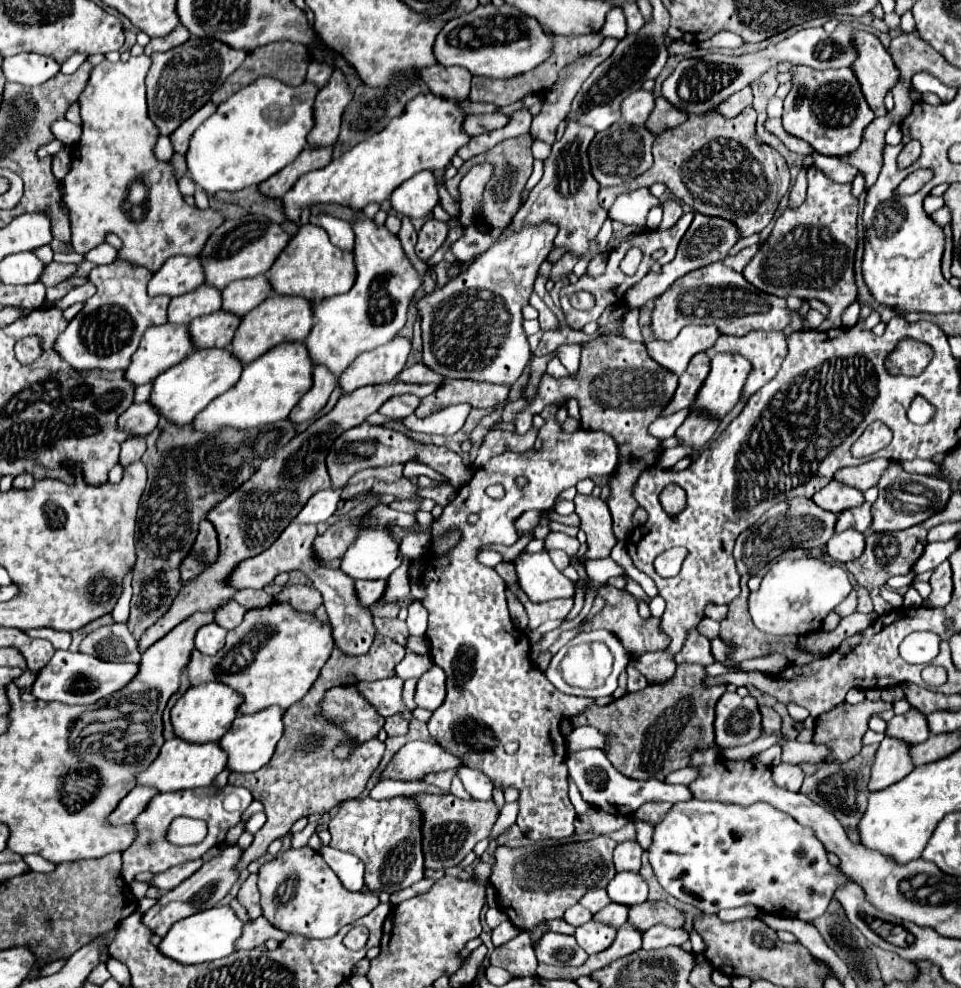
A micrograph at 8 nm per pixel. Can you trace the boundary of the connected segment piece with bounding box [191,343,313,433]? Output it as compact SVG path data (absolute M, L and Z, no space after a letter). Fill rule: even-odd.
M281 343L257 361L249 363L243 369L239 381L229 391L219 395L207 409L203 409L191 425L195 431L217 433L225 427L247 431L253 427L273 425L281 419L287 419L295 403L299 403L301 395L305 395L311 387L311 373L313 363L303 343Z

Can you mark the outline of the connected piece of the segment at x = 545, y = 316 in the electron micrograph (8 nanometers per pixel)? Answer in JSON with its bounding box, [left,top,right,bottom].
[529,293,559,331]

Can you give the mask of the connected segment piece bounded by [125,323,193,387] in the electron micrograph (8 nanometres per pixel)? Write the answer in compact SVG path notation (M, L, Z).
M171 323L151 327L133 353L131 363L125 369L125 379L135 387L151 383L159 373L185 359L191 349L187 327L171 327Z

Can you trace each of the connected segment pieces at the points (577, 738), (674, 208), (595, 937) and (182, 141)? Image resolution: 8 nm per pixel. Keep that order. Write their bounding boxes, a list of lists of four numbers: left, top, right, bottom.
[[566,727,605,753],[659,199,683,231],[575,921,617,955],[169,103,217,155]]

